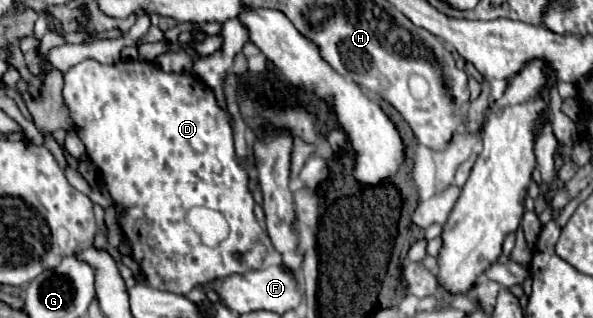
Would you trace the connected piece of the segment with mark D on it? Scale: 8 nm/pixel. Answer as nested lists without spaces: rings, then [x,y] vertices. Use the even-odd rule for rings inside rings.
[[[88,59],[88,61],[82,61],[76,67],[72,67],[68,73],[64,73],[64,101],[66,101],[68,109],[70,109],[72,119],[74,119],[76,133],[82,139],[82,143],[86,145],[86,153],[88,153],[90,161],[102,173],[104,187],[110,191],[114,203],[122,203],[126,207],[126,213],[122,217],[124,237],[132,245],[132,257],[142,267],[142,271],[146,273],[146,277],[148,277],[148,281],[152,283],[154,289],[186,295],[196,285],[206,285],[206,283],[212,283],[216,279],[226,279],[228,275],[234,275],[234,273],[244,273],[244,271],[262,267],[262,261],[266,257],[266,245],[264,245],[266,231],[258,225],[258,221],[256,221],[256,217],[252,213],[254,201],[252,201],[252,195],[248,191],[248,169],[242,167],[240,161],[236,159],[234,141],[232,141],[232,127],[228,123],[226,113],[216,105],[214,93],[200,79],[196,79],[192,73],[182,73],[182,75],[166,73],[156,63],[150,63],[150,61],[118,61],[114,65],[102,65],[102,63],[96,63],[92,59]],[[199,208],[220,211],[226,217],[230,233],[228,233],[228,237],[224,241],[220,241],[220,245],[215,247],[204,245],[200,236],[186,221],[186,218],[191,217],[192,213],[198,213],[199,216]],[[234,253],[244,253],[244,259],[236,261]]]

